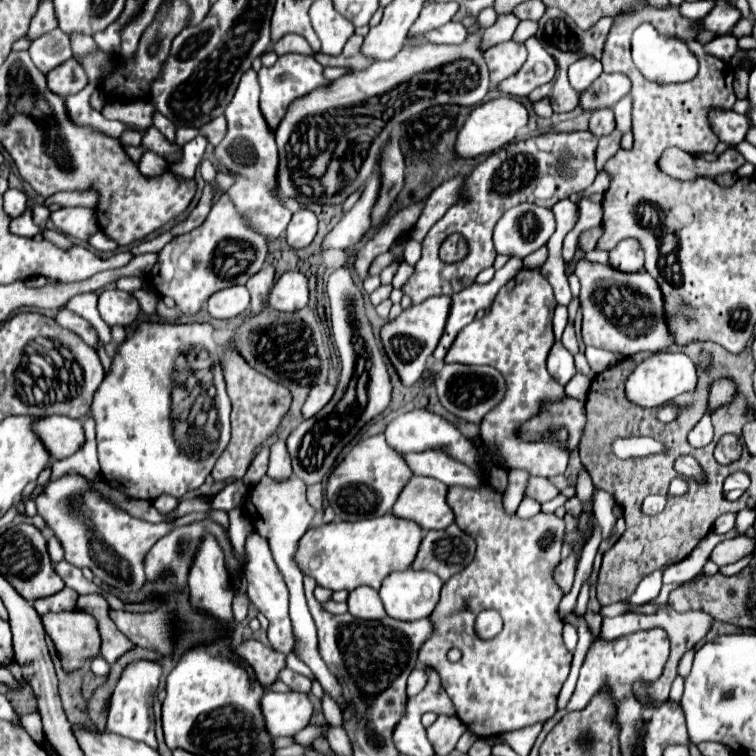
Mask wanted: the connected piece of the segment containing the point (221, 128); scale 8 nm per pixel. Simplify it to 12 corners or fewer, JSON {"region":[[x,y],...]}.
{"region":[[224,116],[214,118],[200,132],[212,146],[220,144],[226,132]]}

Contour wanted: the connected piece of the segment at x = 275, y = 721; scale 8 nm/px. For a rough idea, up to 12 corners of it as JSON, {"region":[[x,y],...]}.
{"region":[[266,690],[262,712],[272,738],[308,726],[312,704],[302,692]]}

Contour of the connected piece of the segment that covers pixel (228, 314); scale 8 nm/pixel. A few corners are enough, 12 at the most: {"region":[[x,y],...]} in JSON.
{"region":[[246,286],[214,292],[206,310],[214,318],[236,318],[246,312]]}

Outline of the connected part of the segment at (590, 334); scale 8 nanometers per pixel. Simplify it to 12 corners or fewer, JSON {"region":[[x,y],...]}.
{"region":[[575,266],[584,344],[632,356],[674,344],[646,270]]}

